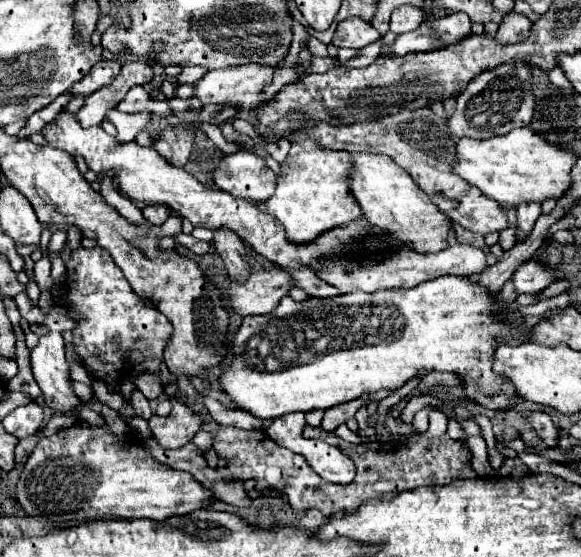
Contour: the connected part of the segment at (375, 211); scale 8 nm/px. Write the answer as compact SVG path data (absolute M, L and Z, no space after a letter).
M362 151L350 153L350 159L352 159L352 167L348 173L348 187L352 197L360 205L362 215L372 225L380 229L390 229L390 233L398 233L398 237L402 237L402 241L410 241L410 247L418 253L434 253L448 247L448 231L450 231L448 217L428 199L428 195L412 181L412 177L394 163L394 159L390 159L388 155L362 153Z

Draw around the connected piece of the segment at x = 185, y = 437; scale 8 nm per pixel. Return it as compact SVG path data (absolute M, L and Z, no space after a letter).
M174 401L174 409L170 411L170 415L152 415L148 421L152 437L164 449L180 449L182 445L186 445L200 429L200 423L200 417L178 401Z

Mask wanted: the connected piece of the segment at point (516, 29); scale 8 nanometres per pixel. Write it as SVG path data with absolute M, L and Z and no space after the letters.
M516 11L506 13L506 17L502 19L500 27L498 27L498 41L502 43L514 43L514 41L522 41L526 39L526 33L530 31L532 21L526 15L520 15Z

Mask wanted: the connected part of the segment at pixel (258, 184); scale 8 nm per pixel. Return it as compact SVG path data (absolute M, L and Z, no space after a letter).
M238 151L220 161L214 171L214 183L218 189L234 197L262 201L274 193L276 175L262 157L248 151Z

